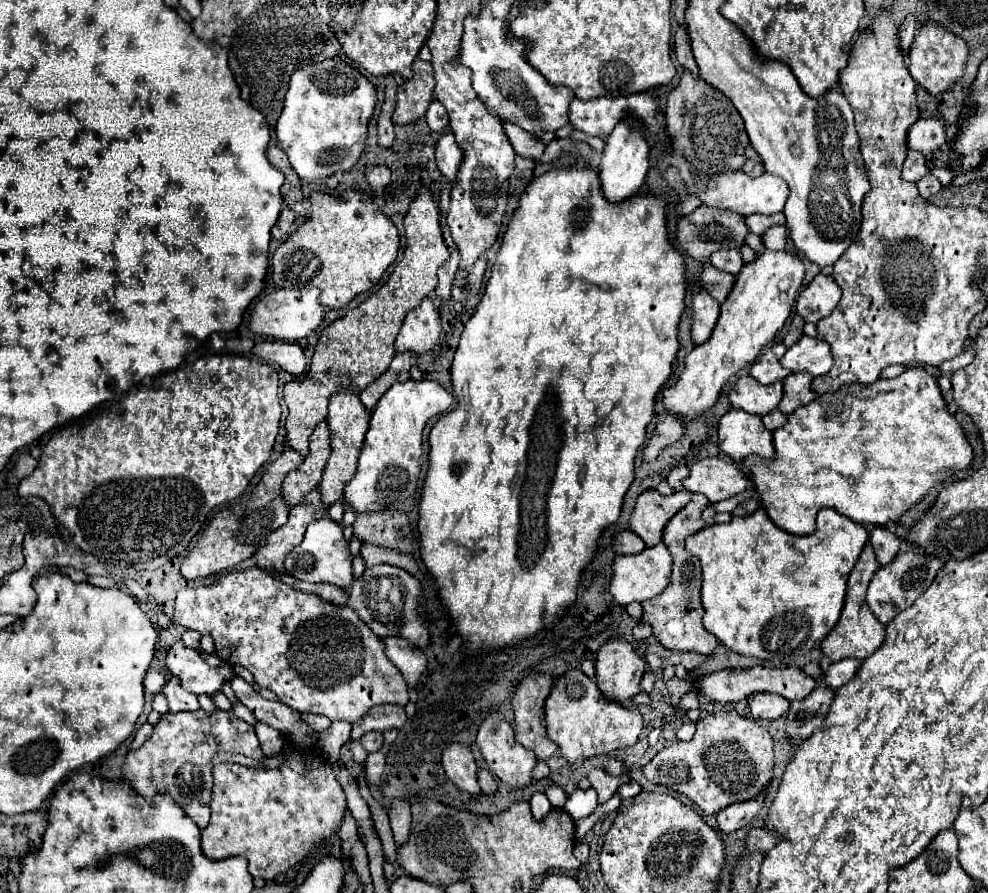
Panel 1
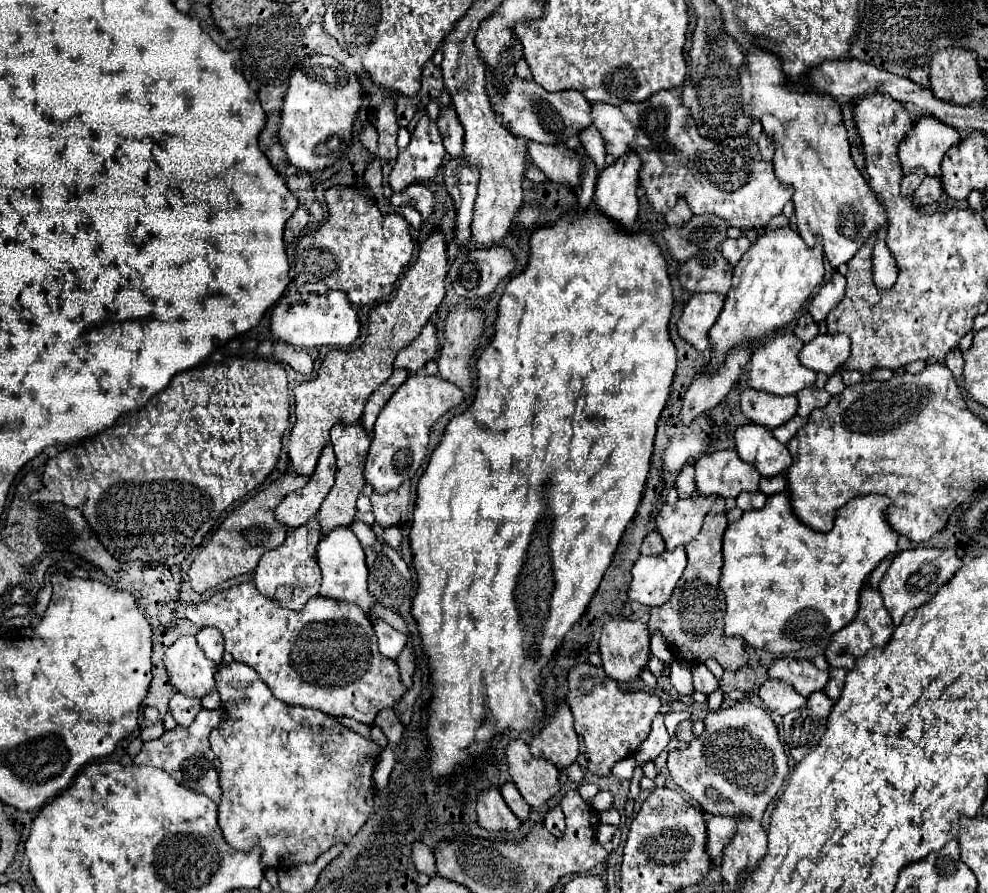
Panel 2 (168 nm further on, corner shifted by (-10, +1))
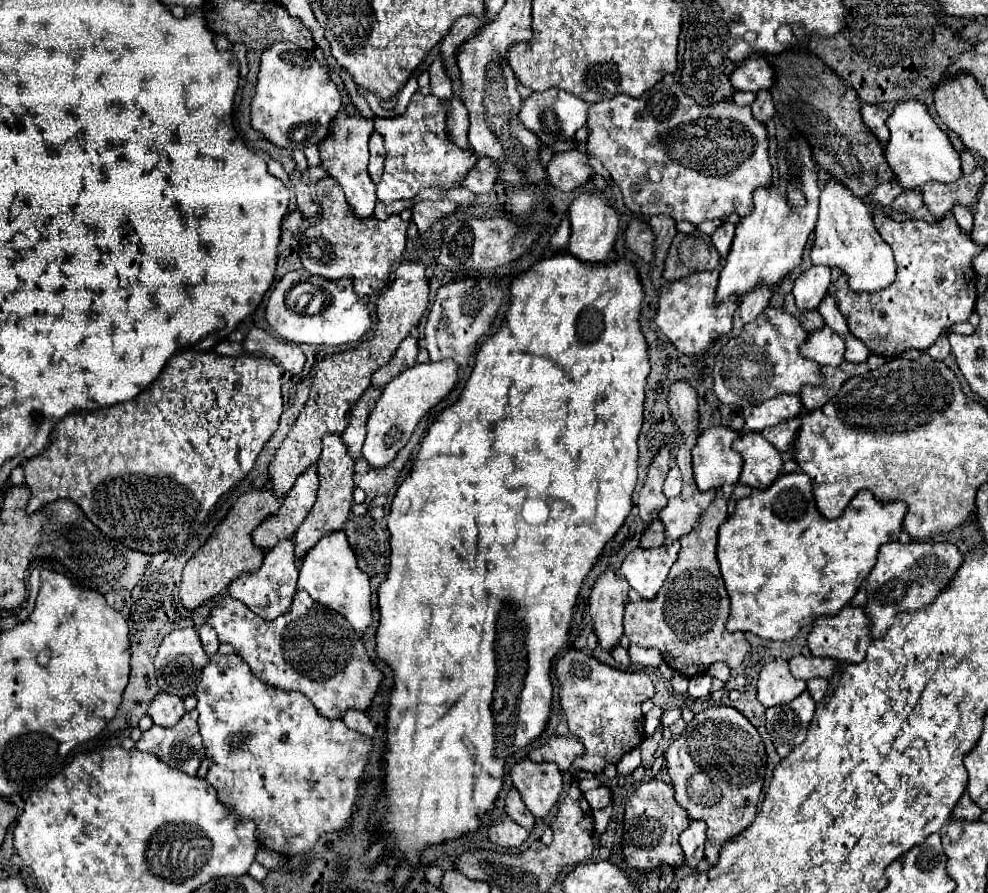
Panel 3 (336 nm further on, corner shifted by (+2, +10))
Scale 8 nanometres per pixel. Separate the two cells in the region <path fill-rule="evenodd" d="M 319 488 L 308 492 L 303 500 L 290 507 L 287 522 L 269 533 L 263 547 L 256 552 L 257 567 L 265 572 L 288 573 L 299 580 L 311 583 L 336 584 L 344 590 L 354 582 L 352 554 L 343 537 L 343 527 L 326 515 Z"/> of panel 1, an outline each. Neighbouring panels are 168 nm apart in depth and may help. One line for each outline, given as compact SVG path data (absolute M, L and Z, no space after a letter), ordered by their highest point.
M316 487L308 492L303 500L290 507L287 522L270 532L263 547L256 552L257 567L270 575L286 573L283 567L286 555L303 541L307 525L323 518L326 510L319 488Z
M328 515L320 520L314 520L307 525L303 541L294 546L292 552L286 555L283 561L284 570L288 575L305 582L336 584L348 590L354 582L352 575L354 571L349 544L343 536L342 524L331 520Z

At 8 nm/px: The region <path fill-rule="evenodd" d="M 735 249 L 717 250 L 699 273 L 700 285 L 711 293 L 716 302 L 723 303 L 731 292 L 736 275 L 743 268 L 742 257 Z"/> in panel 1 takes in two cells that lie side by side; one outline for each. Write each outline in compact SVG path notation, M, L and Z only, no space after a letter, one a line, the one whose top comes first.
M735 249L717 250L711 255L709 264L722 272L739 275L744 265L739 251Z
M705 263L703 271L699 273L700 285L711 293L716 302L723 303L731 292L736 275L717 270L709 263Z

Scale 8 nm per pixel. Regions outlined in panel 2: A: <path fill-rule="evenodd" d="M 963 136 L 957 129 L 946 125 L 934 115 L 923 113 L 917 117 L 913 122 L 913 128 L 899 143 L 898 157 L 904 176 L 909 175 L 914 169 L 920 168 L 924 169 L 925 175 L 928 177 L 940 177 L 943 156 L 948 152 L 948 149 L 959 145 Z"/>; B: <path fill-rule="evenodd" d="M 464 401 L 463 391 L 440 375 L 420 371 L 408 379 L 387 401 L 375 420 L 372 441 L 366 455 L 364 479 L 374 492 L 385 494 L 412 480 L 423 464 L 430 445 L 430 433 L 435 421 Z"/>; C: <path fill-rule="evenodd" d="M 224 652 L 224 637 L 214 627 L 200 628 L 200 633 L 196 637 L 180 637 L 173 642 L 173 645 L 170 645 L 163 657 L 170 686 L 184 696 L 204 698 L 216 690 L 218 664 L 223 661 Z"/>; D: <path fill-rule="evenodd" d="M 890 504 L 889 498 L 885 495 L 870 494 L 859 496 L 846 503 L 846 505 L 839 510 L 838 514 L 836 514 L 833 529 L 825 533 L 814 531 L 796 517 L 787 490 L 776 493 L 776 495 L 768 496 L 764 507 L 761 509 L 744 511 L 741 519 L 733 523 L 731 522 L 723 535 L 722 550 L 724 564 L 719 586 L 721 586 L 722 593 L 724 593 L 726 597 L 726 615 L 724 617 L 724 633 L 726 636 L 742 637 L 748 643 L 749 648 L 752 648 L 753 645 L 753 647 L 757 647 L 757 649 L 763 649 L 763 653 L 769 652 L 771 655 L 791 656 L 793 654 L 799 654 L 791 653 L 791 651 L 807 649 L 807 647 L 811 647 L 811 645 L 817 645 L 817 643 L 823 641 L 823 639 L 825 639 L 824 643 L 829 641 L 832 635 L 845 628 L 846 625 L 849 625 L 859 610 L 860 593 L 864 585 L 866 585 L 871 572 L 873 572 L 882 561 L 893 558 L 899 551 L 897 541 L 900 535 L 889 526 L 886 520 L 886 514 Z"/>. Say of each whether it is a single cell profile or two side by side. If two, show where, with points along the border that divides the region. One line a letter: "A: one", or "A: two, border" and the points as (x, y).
A: one
B: one
C: two, border (196, 637), (198, 646), (217, 664)
D: one

